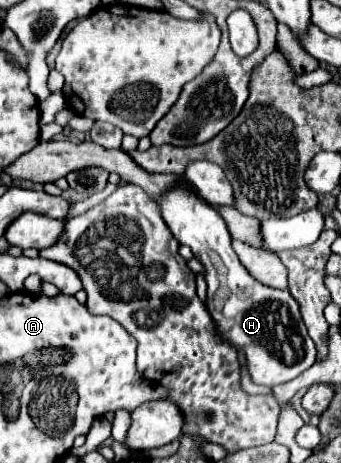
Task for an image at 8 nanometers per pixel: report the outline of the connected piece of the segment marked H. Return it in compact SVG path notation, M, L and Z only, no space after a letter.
M185 187L167 191L163 197L155 197L155 201L161 205L163 219L175 239L191 247L193 257L203 265L207 281L207 311L219 329L219 337L229 341L235 351L243 351L251 381L275 387L309 369L317 359L317 349L301 319L299 303L287 289L271 289L251 277L231 247L231 235L221 215Z

